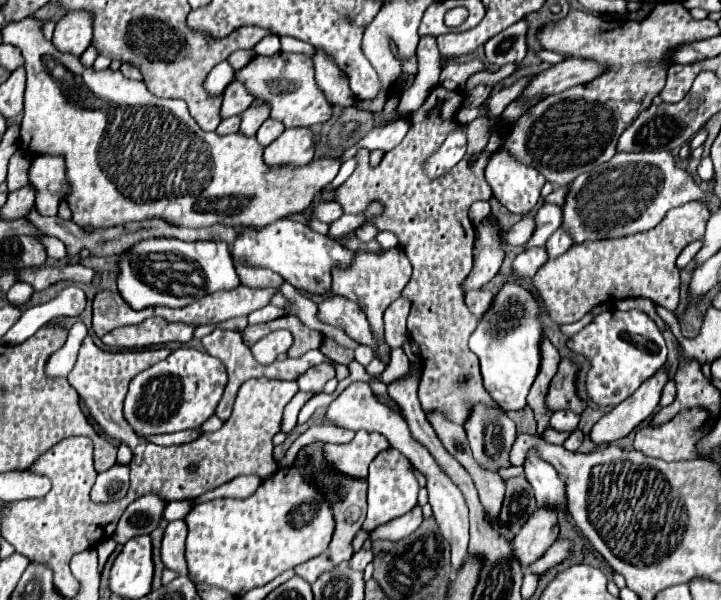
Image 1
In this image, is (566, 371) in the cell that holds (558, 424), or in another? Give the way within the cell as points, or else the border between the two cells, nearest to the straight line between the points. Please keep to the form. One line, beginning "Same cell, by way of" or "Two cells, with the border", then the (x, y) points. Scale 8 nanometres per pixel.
Two cells, with the border (551, 413), (556, 413), (560, 410), (571, 410), (573, 413), (576, 413), (578, 414), (578, 416), (581, 416)

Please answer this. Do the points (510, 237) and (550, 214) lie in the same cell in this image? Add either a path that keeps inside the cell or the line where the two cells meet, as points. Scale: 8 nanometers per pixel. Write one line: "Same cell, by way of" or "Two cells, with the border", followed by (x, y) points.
Two cells, with the border (523, 247), (524, 244), (530, 239), (530, 236), (532, 236), (534, 225), (533, 214)

